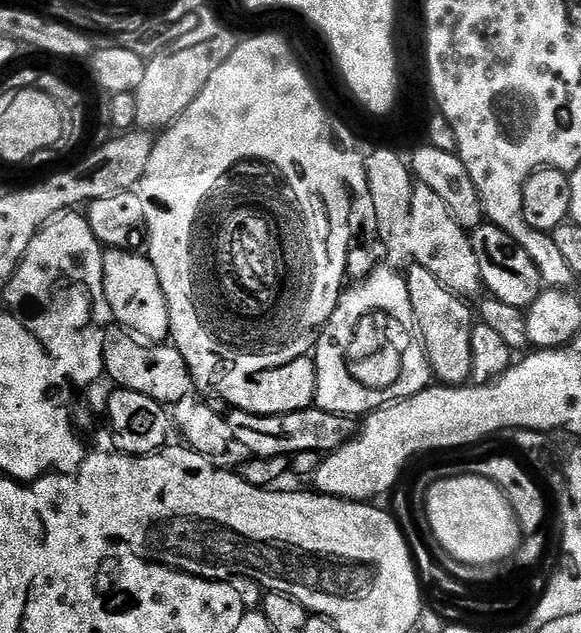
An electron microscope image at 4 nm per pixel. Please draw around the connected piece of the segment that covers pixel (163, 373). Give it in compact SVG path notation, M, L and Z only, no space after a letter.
M119 322L109 324L106 330L106 342L104 343L104 371L107 379L113 380L113 385L129 388L138 394L146 394L146 398L154 398L159 404L175 406L184 399L191 397L194 392L194 383L191 372L188 369L186 358L171 342L157 342L142 334L132 332Z

